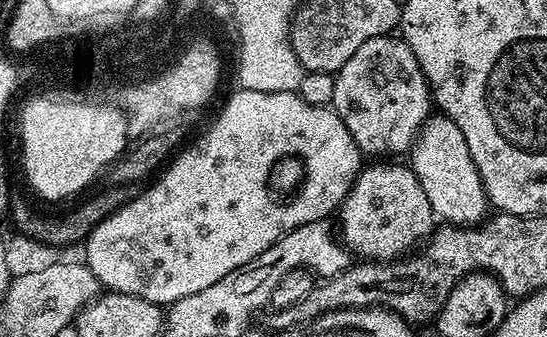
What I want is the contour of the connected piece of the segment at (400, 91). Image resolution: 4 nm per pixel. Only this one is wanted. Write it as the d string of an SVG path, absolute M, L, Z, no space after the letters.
M390 34L380 36L379 38L371 38L367 42L363 42L363 46L359 46L359 50L355 50L355 54L351 54L351 58L347 58L347 62L335 74L335 98L331 105L333 111L339 114L339 118L343 118L343 126L347 126L347 130L351 130L351 138L355 138L355 142L361 147L362 153L373 155L373 158L397 158L400 152L408 153L412 149L413 141L417 139L417 133L421 131L426 120L431 115L431 93L429 90L429 81L425 79L425 72L419 66L419 62L415 58L415 54L405 45L405 41L396 35Z

